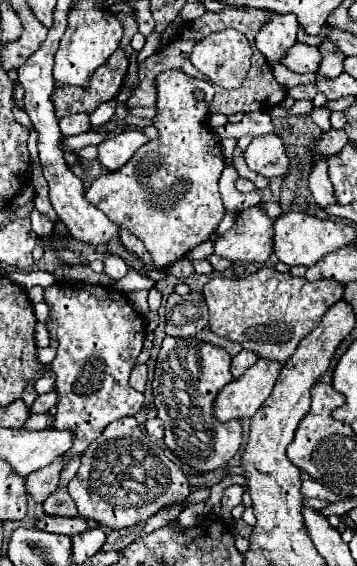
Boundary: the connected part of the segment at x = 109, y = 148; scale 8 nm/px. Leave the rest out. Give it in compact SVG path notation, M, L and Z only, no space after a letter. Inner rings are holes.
M124 131L114 139L106 139L98 145L98 161L108 169L116 171L128 163L128 159L144 145L148 137L138 131Z

